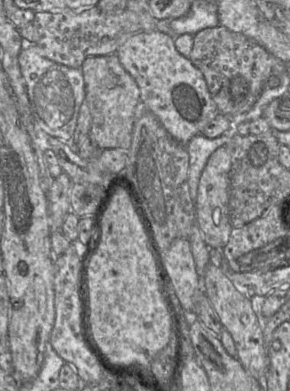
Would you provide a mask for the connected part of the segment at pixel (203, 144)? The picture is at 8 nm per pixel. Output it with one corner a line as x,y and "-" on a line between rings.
235,125
233,129
227,131
225,134
209,139
204,136
197,135
193,137
186,145
186,150
189,155
189,170
188,170
188,184
189,192
193,203
195,204
197,198
197,191
200,176
210,155
220,147
225,147
230,141
235,132

